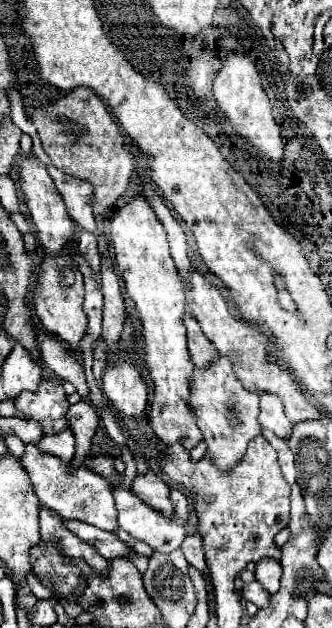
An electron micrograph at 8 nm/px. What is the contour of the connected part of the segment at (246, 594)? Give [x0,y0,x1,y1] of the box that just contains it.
[241,580,269,608]

